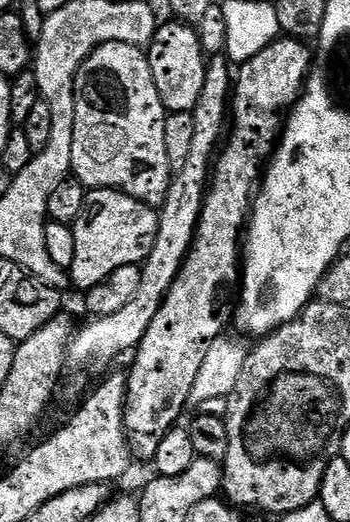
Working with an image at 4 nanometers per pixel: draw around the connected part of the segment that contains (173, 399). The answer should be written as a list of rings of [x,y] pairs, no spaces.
[[[278,37],[274,43],[267,45],[261,53],[255,53],[235,71],[235,82],[231,87],[231,121],[233,128],[228,128],[229,140],[224,140],[219,154],[211,167],[211,178],[207,183],[205,201],[201,204],[201,216],[197,222],[197,231],[193,235],[193,247],[179,269],[177,279],[171,285],[167,297],[143,341],[132,352],[133,364],[127,370],[125,381],[125,440],[129,442],[129,453],[134,460],[142,459],[145,465],[152,464],[156,450],[163,437],[173,427],[178,426],[185,407],[190,406],[189,394],[195,377],[207,357],[207,349],[215,340],[222,338],[221,299],[229,295],[229,286],[238,282],[243,266],[243,232],[251,214],[251,204],[255,198],[255,188],[263,177],[263,164],[270,158],[283,130],[283,116],[287,109],[301,98],[301,92],[311,74],[309,51],[299,39]]]

